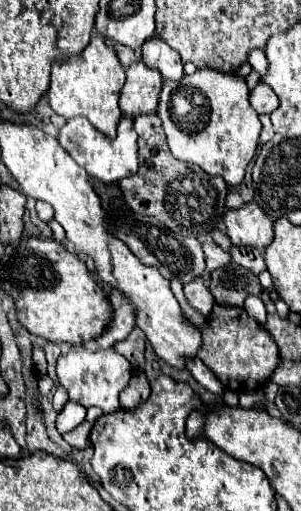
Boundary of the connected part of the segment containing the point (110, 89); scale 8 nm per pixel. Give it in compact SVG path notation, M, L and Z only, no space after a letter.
M94 34L90 44L86 46L86 50L70 62L74 64L72 68L64 68L64 64L52 66L52 82L50 82L50 90L48 90L48 102L50 102L52 110L56 114L64 116L66 120L84 116L104 136L108 136L108 138L116 136L116 126L122 116L122 112L118 108L118 98L120 98L120 88L124 86L126 76L124 76L124 68L120 66L118 58L116 58L114 48L110 48L104 38Z

